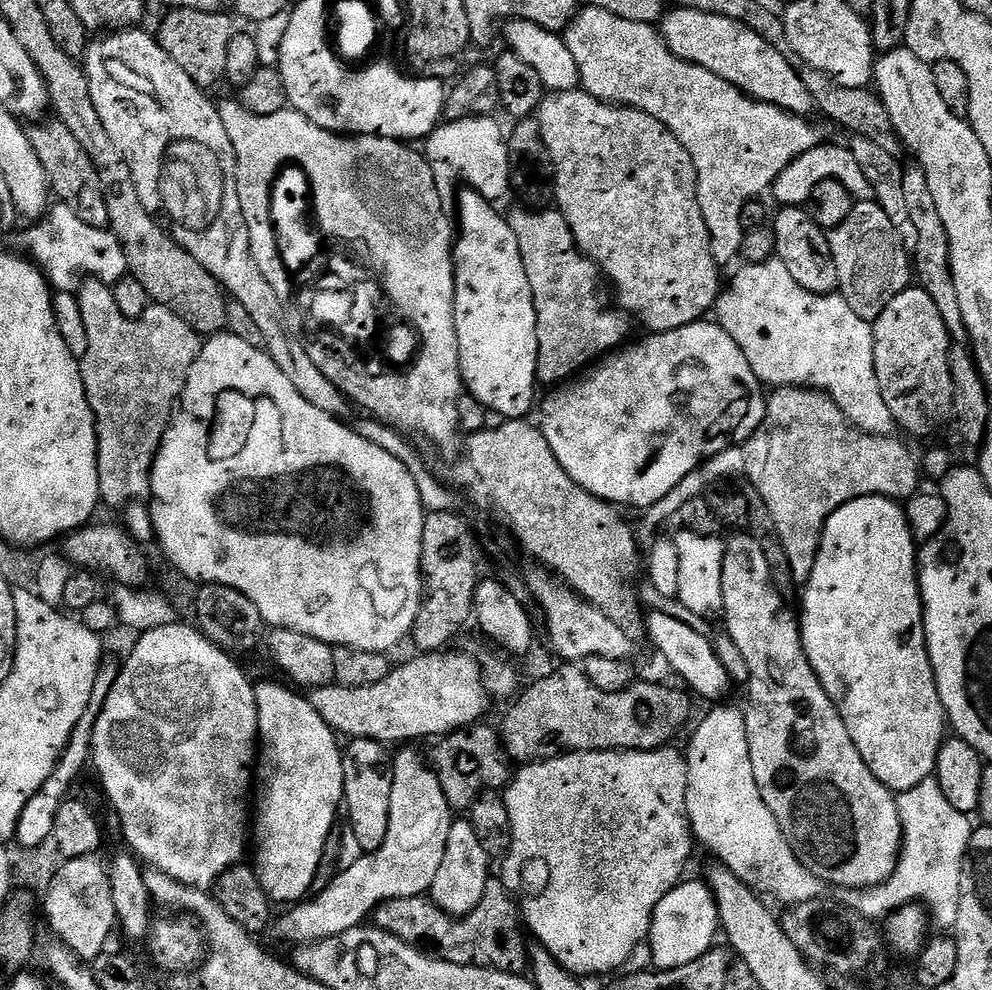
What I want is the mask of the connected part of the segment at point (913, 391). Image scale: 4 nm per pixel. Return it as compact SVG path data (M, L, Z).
M910 286L872 324L874 334L874 374L878 374L878 390L882 390L882 399L896 419L897 429L912 436L932 436L944 423L952 420L954 406L954 378L950 374L950 350L953 339L946 330L946 322L942 322L942 314L938 314L938 306L934 306L934 298L926 294L918 286Z

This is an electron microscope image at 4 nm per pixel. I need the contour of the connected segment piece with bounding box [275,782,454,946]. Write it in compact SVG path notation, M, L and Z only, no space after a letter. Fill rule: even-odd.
M397 782L390 790L390 826L386 830L386 842L376 852L362 855L358 862L348 870L337 872L334 882L326 886L326 890L315 893L311 898L289 907L280 921L277 919L276 936L291 946L313 944L316 940L334 938L351 928L361 927L364 920L373 915L379 904L394 898L410 898L423 896L431 889L434 874L438 874L438 866L442 866L442 857L446 854L446 838L450 838L450 826L454 813L448 807L446 794L442 794L442 786L438 782L432 784L404 784Z

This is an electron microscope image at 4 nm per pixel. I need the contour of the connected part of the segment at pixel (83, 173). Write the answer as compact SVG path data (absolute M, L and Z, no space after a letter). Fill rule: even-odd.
M49 118L45 124L37 123L37 128L27 129L30 138L30 146L34 146L34 154L38 154L38 162L42 162L42 170L48 175L48 187L54 193L59 203L70 206L86 226L95 228L108 228L108 211L106 210L106 198L102 194L99 184L96 182L94 162L90 162L90 154L82 150L78 138L66 130L62 121Z

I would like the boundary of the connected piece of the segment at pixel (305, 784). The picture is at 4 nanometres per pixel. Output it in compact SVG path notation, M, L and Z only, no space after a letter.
M259 684L255 685L256 705L258 706L258 730L260 731L258 740L258 763L254 769L254 848L256 844L256 861L254 867L256 877L262 882L262 890L266 890L268 899L277 905L292 906L303 901L312 892L314 874L318 874L318 862L322 862L324 847L328 841L328 836L334 830L332 824L336 820L336 811L341 811L344 803L344 758L342 755L342 744L337 733L332 731L326 722L322 722L322 714L314 710L311 699L291 687L286 688L282 684Z

